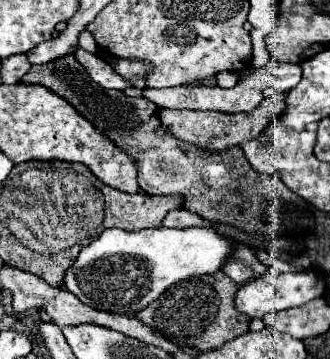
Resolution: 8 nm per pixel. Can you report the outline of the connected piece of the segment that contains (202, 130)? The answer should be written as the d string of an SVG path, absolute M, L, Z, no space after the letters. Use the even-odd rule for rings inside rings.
M274 91L270 97L264 97L264 101L252 111L252 115L248 115L248 113L228 115L228 113L214 113L214 111L162 109L160 123L162 123L162 129L168 129L176 139L190 143L204 153L218 153L218 151L226 151L230 147L238 147L242 143L248 143L250 139L256 139L274 121L274 117L284 111L284 97L286 97L284 93ZM266 99L268 99L268 121L266 121Z

